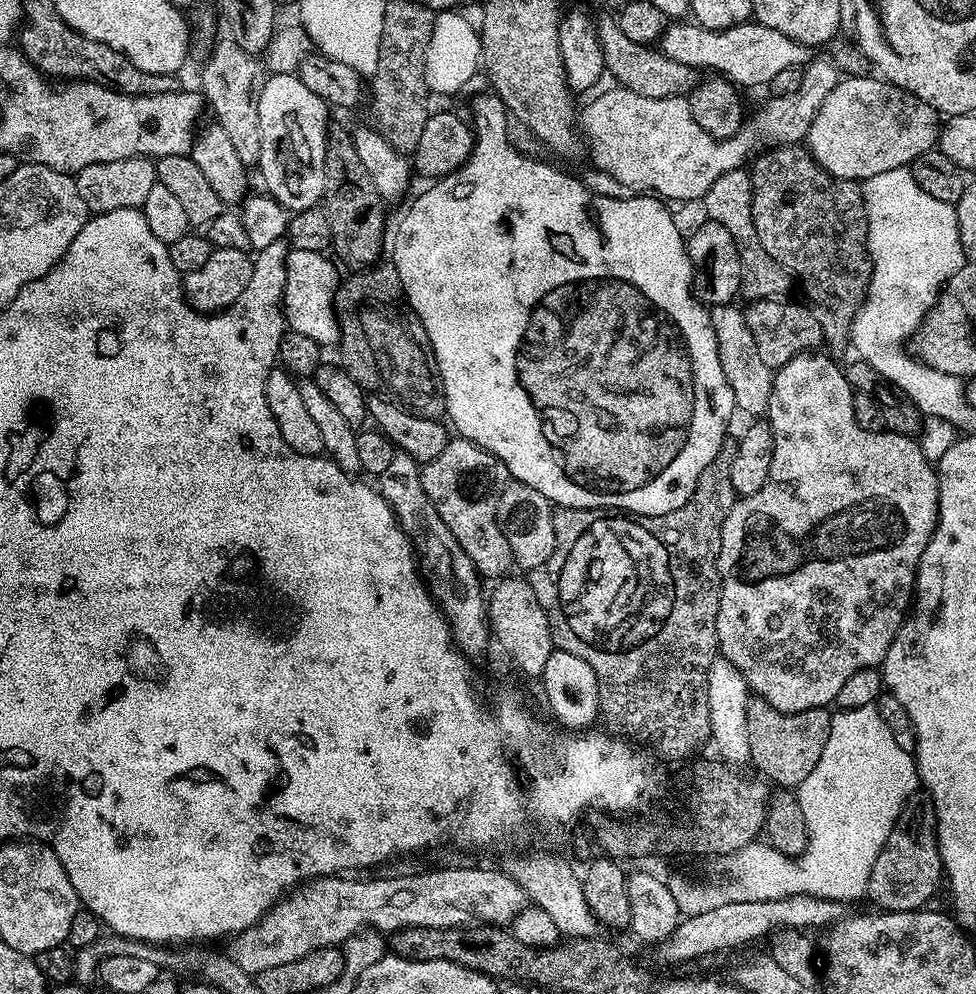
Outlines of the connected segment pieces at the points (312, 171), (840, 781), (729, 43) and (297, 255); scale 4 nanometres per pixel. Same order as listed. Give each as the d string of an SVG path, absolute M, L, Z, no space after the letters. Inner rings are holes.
M271 73L264 81L262 94L259 95L259 134L262 135L261 153L257 164L258 171L266 186L265 191L276 203L290 212L298 213L302 209L317 207L325 190L325 146L328 145L328 120L330 106L307 89L299 75L295 73Z
M875 706L837 711L832 717L830 738L826 738L826 750L822 750L818 766L814 766L814 770L810 770L799 788L795 789L796 801L800 803L808 831L808 845L804 851L793 858L782 854L765 841L755 840L742 850L732 851L719 859L720 872L728 883L720 878L713 884L700 882L691 885L682 878L672 882L670 890L681 915L697 916L707 910L714 910L717 906L729 905L730 902L776 900L779 896L817 896L841 902L863 901L870 882L870 870L882 846L886 846L886 838L890 838L898 814L904 809L904 803L917 795L919 784L920 775L916 773L913 753L902 750L902 746L894 742L890 730L886 730L886 722L882 722L882 714L878 714Z
M672 22L665 28L663 54L697 70L713 68L713 73L721 74L741 89L766 86L781 70L804 68L814 56L809 45L799 44L794 38L786 38L778 30L755 22L736 24L721 32L702 28L695 22L684 23L688 22Z
M291 249L285 259L286 286L281 304L285 327L306 338L313 338L321 348L335 347L340 341L340 324L334 307L340 274L329 258L323 252Z

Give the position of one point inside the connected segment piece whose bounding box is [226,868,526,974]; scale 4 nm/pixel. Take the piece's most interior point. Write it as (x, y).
(323, 913)

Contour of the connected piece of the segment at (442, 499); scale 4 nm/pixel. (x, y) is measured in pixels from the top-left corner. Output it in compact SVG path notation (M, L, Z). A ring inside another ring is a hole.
M463 438L449 439L446 450L434 462L420 469L422 490L434 502L434 510L450 526L450 534L458 538L458 546L466 550L466 558L474 562L476 571L485 581L495 582L513 571L510 542L498 526L498 502L502 490L510 483L508 468L494 454Z

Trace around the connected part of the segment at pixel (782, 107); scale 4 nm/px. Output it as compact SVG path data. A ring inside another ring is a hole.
M813 59L804 68L802 86L798 86L794 94L772 96L764 112L757 114L753 124L745 123L738 134L725 140L715 140L710 134L706 134L706 130L702 130L702 126L698 126L698 122L694 122L692 105L685 97L642 98L642 94L619 86L612 86L609 92L594 97L585 108L583 105L578 116L578 127L586 141L590 156L592 152L592 160L597 164L596 168L604 175L616 179L622 186L630 188L633 193L655 194L668 202L673 202L672 200L700 202L703 201L706 190L710 190L710 186L714 186L714 182L718 182L722 174L735 168L744 168L757 150L763 148L771 150L786 144L799 145L807 137L822 102L826 102L830 90L834 90L834 86L842 79L838 64L837 68L832 60Z

